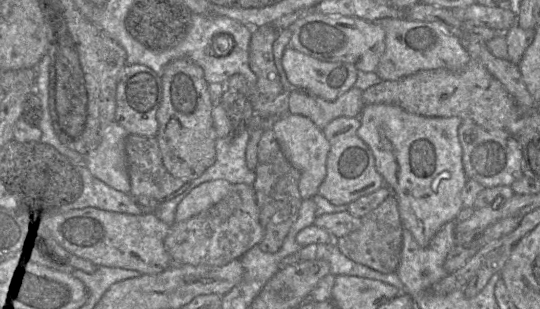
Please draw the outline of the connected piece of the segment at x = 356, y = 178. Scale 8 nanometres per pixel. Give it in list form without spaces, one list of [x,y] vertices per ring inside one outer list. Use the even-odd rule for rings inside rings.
[[[340,117],[331,121],[322,130],[329,142],[330,150],[327,157],[327,174],[317,195],[333,205],[348,205],[377,191],[385,184],[376,170],[375,159],[370,148],[357,135],[360,126],[360,117]]]

